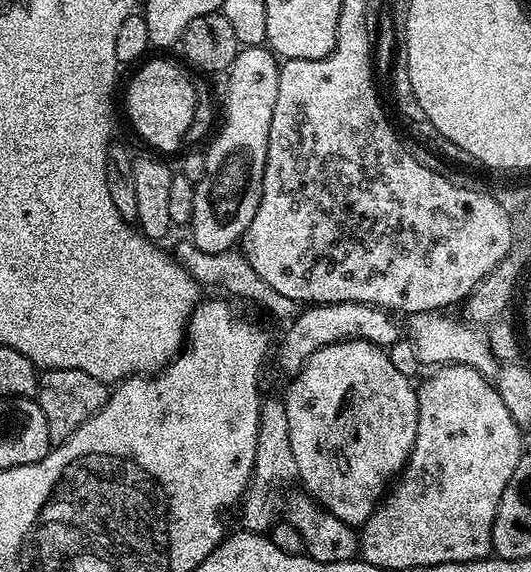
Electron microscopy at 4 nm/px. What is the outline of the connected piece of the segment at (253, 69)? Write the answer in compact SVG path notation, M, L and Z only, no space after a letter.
M248 45L240 48L225 74L227 98L221 101L221 124L206 146L205 175L195 182L193 195L189 237L201 251L234 250L249 223L253 223L253 215L257 215L269 151L269 123L273 123L273 107L277 104L279 66L270 48Z

